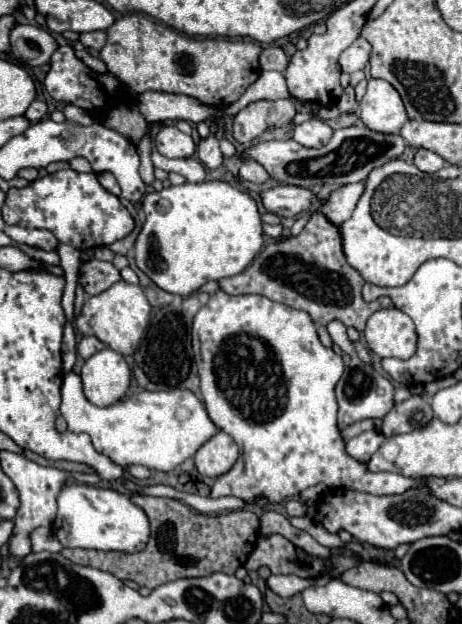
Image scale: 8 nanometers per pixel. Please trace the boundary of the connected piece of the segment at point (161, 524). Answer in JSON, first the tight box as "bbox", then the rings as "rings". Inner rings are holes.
{"bbox":[61,494,259,590],"rings":[[[131,494],[131,502],[143,508],[151,524],[151,536],[143,552],[137,552],[137,554],[123,552],[123,560],[121,556],[117,556],[115,560],[117,552],[95,552],[95,550],[81,550],[81,548],[77,550],[63,548],[61,554],[75,564],[99,568],[113,574],[119,580],[133,580],[139,586],[147,586],[149,590],[153,590],[177,578],[209,576],[213,572],[235,574],[235,570],[245,564],[247,556],[257,544],[259,518],[257,514],[249,510],[237,510],[237,512],[219,514],[219,516],[201,516],[201,514],[189,512],[191,510],[189,506],[173,498],[153,498],[143,494]]]}

